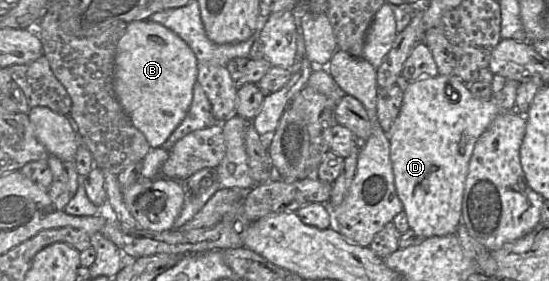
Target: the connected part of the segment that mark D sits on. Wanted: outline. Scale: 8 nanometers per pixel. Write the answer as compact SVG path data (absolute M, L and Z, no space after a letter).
M456 75L422 77L409 82L403 92L399 114L388 135L390 160L394 174L394 185L406 213L409 229L424 238L446 236L457 232L461 223L463 194L469 161L480 136L492 121L501 113L512 111L515 107L519 82L507 80L504 88L490 98L480 101L474 98L469 89Z

